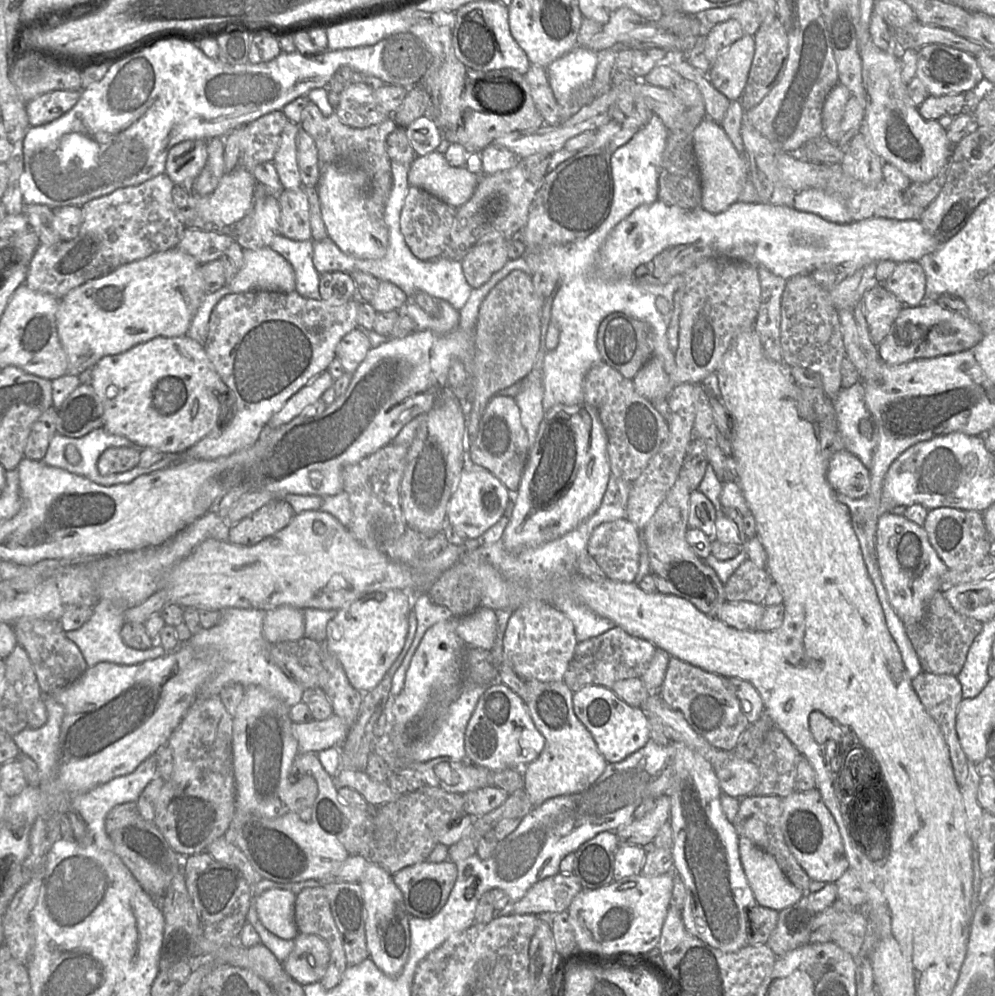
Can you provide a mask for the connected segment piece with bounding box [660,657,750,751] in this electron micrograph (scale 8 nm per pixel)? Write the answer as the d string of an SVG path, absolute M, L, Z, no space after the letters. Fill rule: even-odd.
M670 657L660 695L669 707L684 715L697 734L720 750L733 751L750 725L742 712L735 689L726 677L707 672L677 657Z

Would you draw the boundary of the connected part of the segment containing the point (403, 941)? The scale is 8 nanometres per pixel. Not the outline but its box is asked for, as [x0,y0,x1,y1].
[359,863,410,976]

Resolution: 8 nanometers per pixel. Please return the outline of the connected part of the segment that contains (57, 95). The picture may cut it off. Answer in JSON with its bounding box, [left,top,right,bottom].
[26,90,81,126]

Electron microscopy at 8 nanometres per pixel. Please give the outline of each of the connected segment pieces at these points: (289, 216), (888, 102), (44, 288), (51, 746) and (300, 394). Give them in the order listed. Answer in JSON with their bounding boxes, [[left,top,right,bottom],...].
[[278,187,312,241],[860,40,953,183],[24,172,185,299],[12,691,65,786],[268,371,333,428]]

